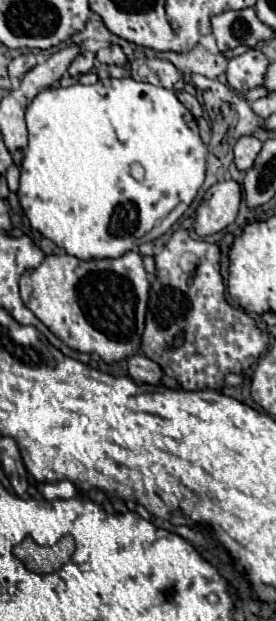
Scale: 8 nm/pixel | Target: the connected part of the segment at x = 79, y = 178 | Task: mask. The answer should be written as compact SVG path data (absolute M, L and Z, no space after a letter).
M105 78L99 80L93 86L83 86L83 84L75 84L69 88L57 86L57 88L49 88L43 90L35 96L35 100L29 104L27 108L27 128L29 128L29 144L21 162L21 178L19 178L19 204L25 212L25 216L31 222L31 228L41 232L45 238L53 240L59 248L63 248L67 254L89 260L89 258L119 258L121 254L139 248L139 240L153 236L157 238L159 234L163 234L165 230L161 228L161 220L165 220L171 214L171 224L191 206L191 202L195 200L203 180L205 180L205 158L207 158L207 148L199 138L199 128L197 128L197 120L193 118L193 114L177 100L175 92L167 90L167 88L157 88L151 86L147 82L137 82L133 78Z

